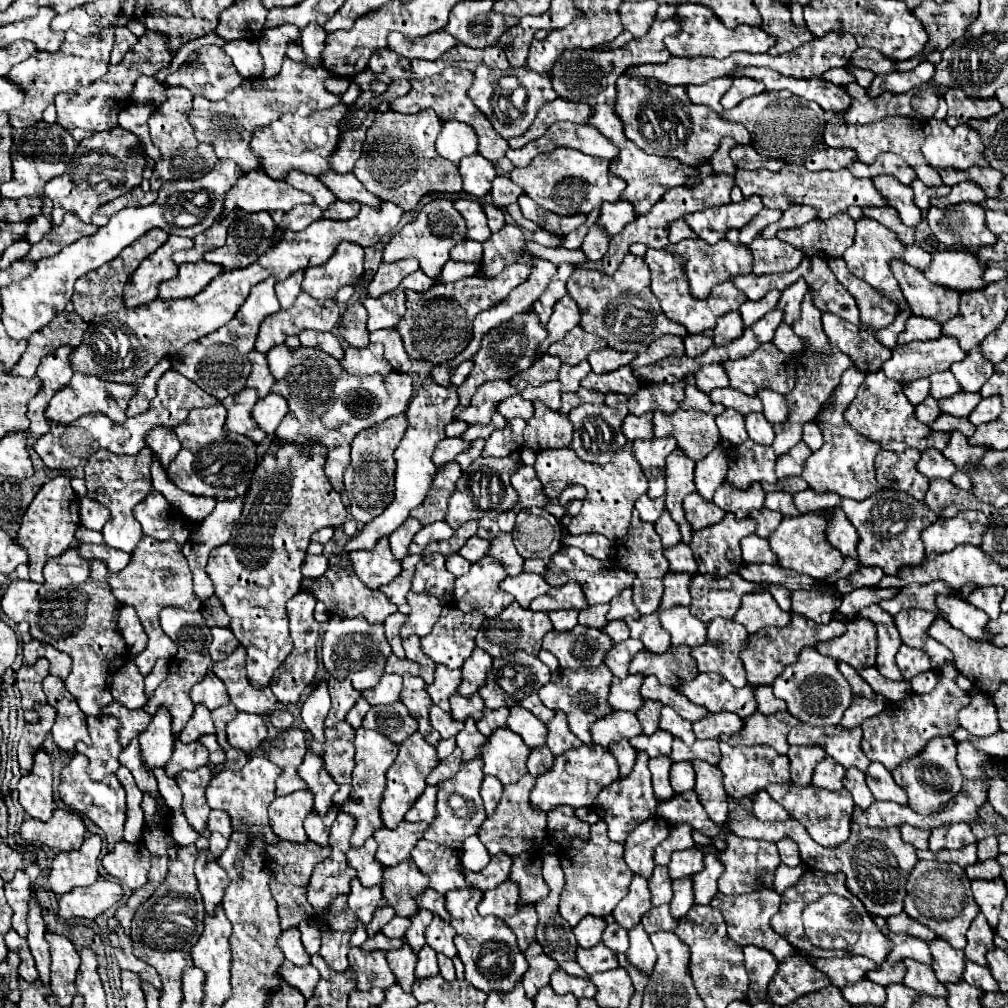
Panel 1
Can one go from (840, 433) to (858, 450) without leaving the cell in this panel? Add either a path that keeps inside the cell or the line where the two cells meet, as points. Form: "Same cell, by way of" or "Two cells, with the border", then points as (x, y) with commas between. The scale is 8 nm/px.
Same cell, by way of (850, 438)

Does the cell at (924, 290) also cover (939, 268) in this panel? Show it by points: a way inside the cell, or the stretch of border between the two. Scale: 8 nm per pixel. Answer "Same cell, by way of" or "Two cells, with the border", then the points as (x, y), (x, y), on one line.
Two cells, with the border (924, 272), (924, 275), (926, 276), (926, 279), (928, 279), (928, 281), (940, 284), (942, 287), (952, 288), (954, 291), (959, 291), (961, 294)

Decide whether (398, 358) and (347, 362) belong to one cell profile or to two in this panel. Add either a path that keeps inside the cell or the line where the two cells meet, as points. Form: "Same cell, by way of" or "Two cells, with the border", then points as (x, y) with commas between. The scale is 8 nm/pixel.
Two cells, with the border (370, 343), (381, 344), (381, 346), (383, 346), (384, 357), (386, 358), (386, 361), (388, 361), (389, 366), (393, 367), (393, 372)

